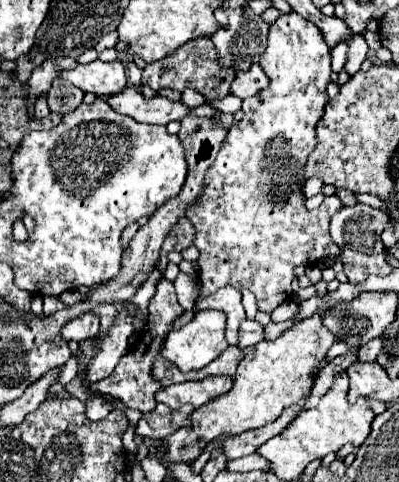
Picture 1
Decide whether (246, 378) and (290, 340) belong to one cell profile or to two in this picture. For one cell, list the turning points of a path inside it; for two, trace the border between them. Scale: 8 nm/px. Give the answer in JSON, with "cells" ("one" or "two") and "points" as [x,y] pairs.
{"cells":"one","points":[[272,373]]}

